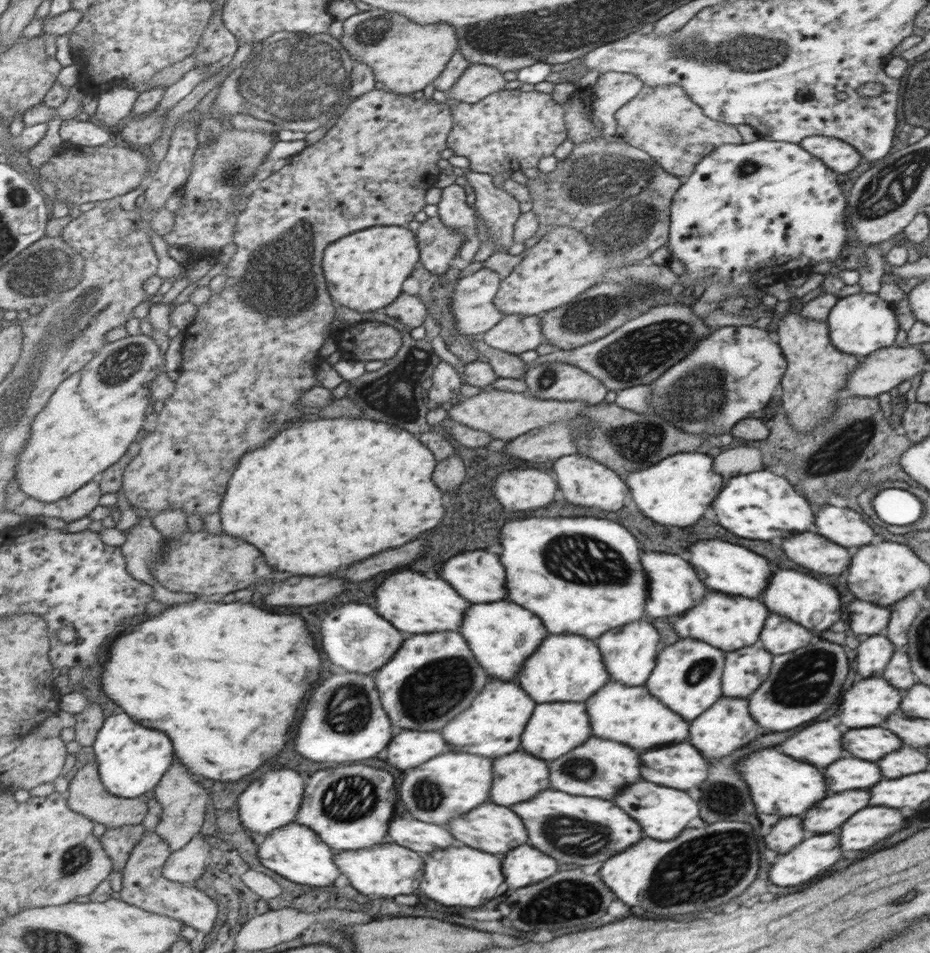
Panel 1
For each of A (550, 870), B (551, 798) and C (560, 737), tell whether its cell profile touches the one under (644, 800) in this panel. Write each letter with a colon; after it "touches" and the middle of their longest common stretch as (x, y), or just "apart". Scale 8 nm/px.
A: apart
B: touches (630, 816)
C: apart

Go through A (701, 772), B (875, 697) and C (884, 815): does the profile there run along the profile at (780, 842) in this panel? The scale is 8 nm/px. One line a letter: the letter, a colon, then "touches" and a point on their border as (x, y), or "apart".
A: apart
B: apart
C: apart

